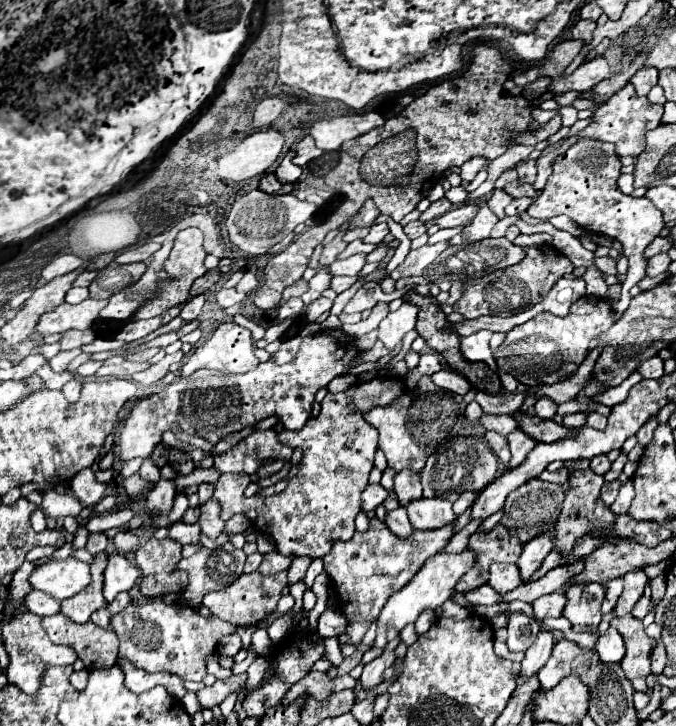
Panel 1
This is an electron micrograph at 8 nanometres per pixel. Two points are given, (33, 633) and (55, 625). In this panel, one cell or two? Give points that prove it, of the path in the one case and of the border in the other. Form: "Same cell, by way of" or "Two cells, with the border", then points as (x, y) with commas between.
Two cells, with the border (43, 617), (42, 625), (43, 628), (47, 631), (49, 638), (55, 644), (70, 646), (71, 648), (73, 648), (73, 650), (75, 650), (78, 657)

